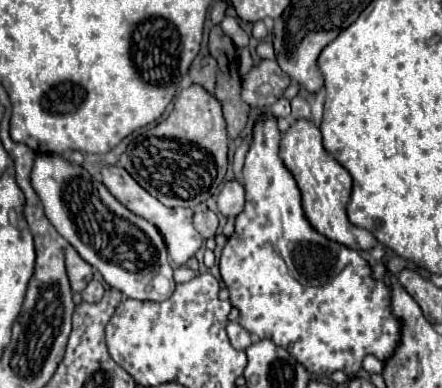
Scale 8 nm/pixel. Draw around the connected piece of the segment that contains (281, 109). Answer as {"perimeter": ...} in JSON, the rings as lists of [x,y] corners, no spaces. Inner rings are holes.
{"perimeter":[[[281,97],[275,105],[271,105],[271,113],[275,117],[289,117],[291,115],[291,101],[285,99],[285,97]]]}

